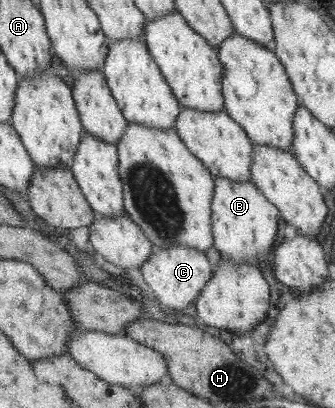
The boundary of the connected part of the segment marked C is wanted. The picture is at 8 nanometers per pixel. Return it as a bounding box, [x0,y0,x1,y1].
[140,245,211,314]

